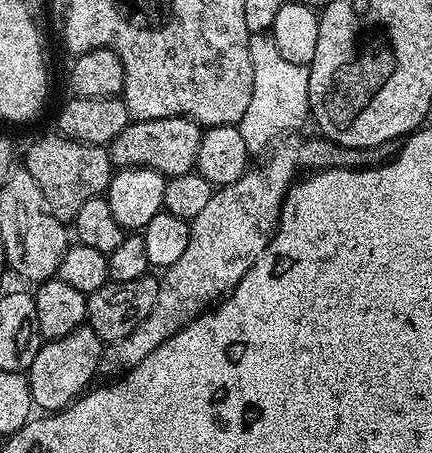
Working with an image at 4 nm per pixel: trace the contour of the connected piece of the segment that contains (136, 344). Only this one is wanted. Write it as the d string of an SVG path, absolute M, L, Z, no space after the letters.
M314 138L281 148L268 161L267 167L252 166L237 182L212 190L205 209L190 220L191 236L185 254L162 272L153 313L149 313L149 317L145 317L145 321L141 321L141 325L129 333L129 337L121 337L121 341L104 346L99 362L100 376L122 377L129 374L134 367L141 365L141 361L145 361L145 357L149 357L149 353L153 353L153 349L157 349L157 345L173 337L173 333L203 314L216 301L222 300L239 284L241 277L245 277L253 261L265 253L269 241L274 237L283 199L300 173L314 173L328 167L355 169L376 162L377 151L374 147L342 147L329 139Z

